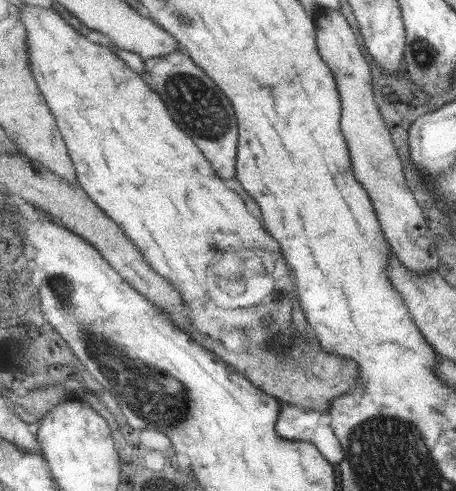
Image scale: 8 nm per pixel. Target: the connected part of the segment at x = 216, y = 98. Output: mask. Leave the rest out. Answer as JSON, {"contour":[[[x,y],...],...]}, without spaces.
{"contour":[[[186,50],[165,57],[146,60],[144,74],[154,89],[163,95],[175,119],[185,125],[213,162],[220,176],[226,180],[238,178],[240,123],[235,104],[222,87],[190,56]]]}

